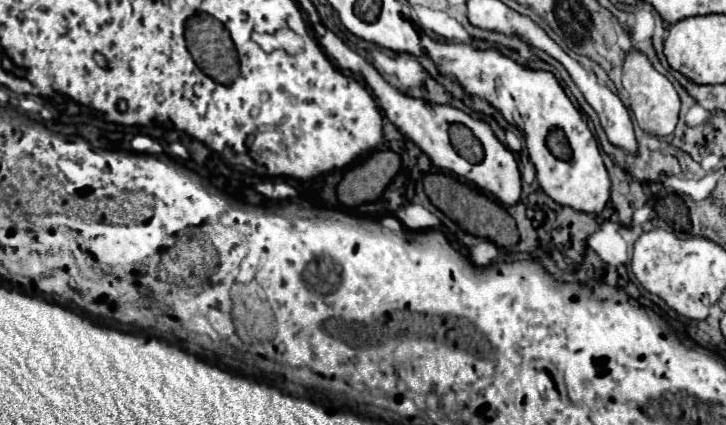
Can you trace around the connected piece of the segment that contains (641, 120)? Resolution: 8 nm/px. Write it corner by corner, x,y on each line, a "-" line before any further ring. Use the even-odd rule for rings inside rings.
633,51
627,55
627,61
623,65
623,89
629,93
631,111
637,119
639,127
645,133
651,133
657,137
665,137
665,135
673,133
673,129
677,125
677,117
679,117
679,107
681,107
679,95
677,95
675,87
671,85
671,81
667,77
663,77
661,73
657,73
643,53

